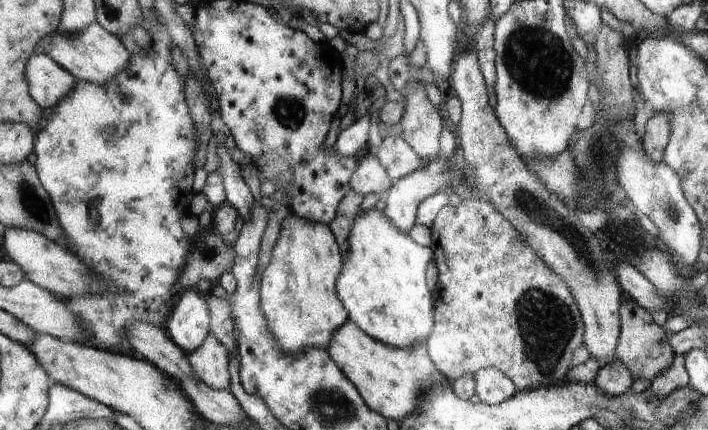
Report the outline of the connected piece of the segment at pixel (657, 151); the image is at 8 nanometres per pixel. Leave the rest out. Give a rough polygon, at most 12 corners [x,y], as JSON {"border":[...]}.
{"border":[[658,112],[646,124],[643,149],[663,161],[670,142],[670,114]]}

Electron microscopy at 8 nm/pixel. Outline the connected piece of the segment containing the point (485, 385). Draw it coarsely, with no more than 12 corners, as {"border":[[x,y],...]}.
{"border":[[498,368],[472,376],[480,403],[497,405],[516,394]]}

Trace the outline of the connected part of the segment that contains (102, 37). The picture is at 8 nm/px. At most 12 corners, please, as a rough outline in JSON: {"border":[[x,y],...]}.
{"border":[[100,21],[52,35],[50,54],[79,81],[108,84],[131,54]]}

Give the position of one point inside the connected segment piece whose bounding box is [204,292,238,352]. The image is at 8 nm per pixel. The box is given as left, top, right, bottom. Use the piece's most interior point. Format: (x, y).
(222, 325)

